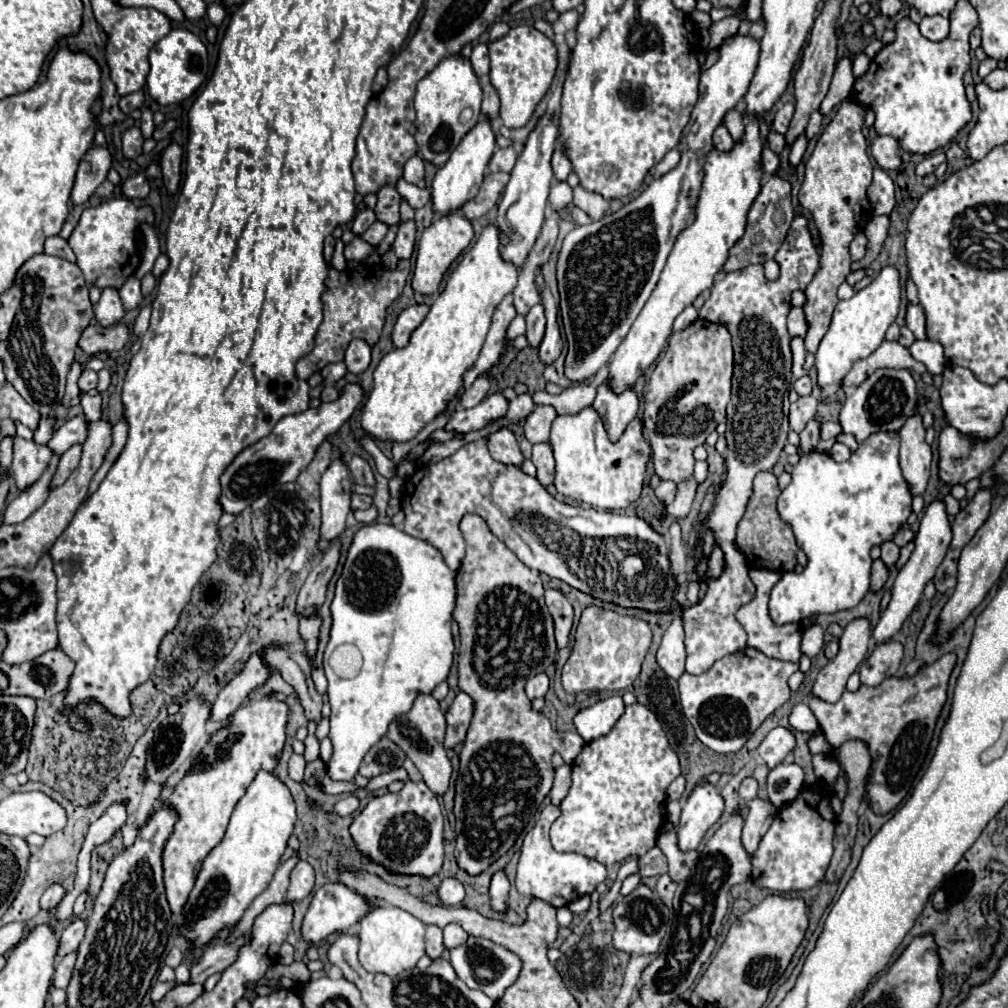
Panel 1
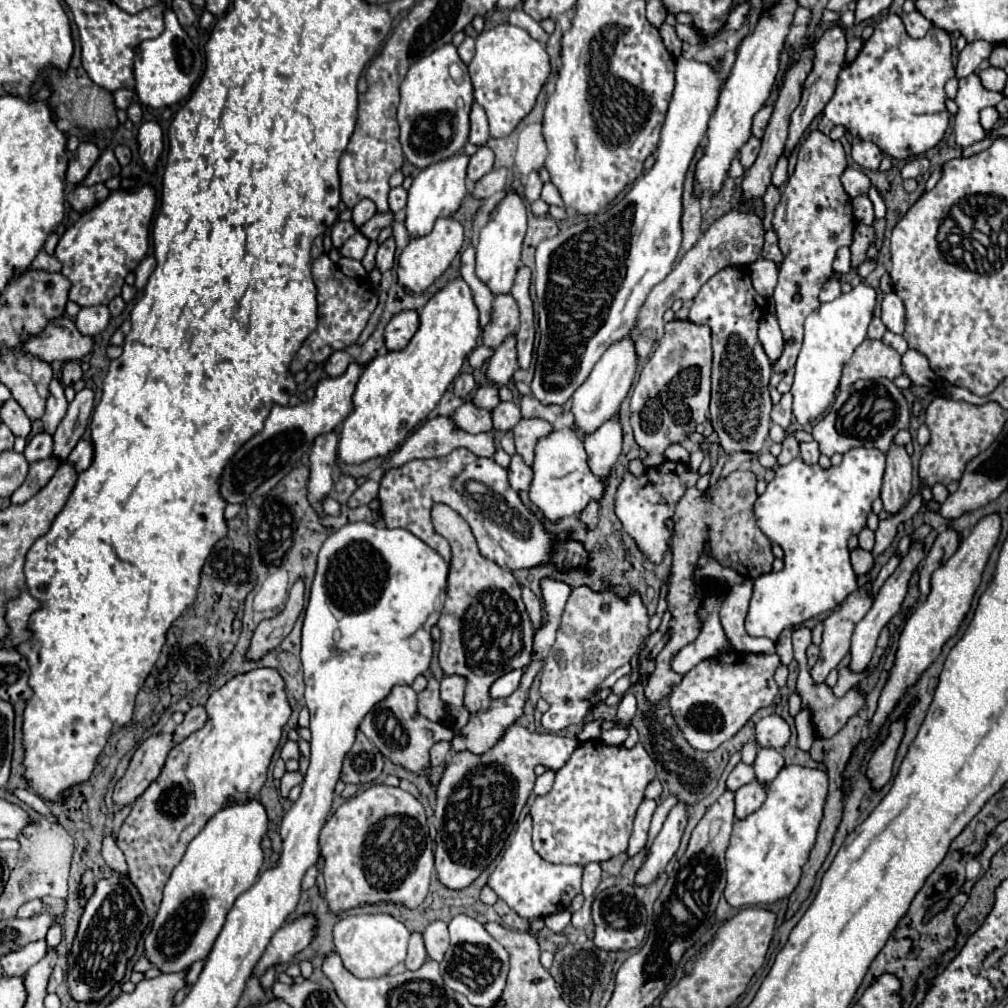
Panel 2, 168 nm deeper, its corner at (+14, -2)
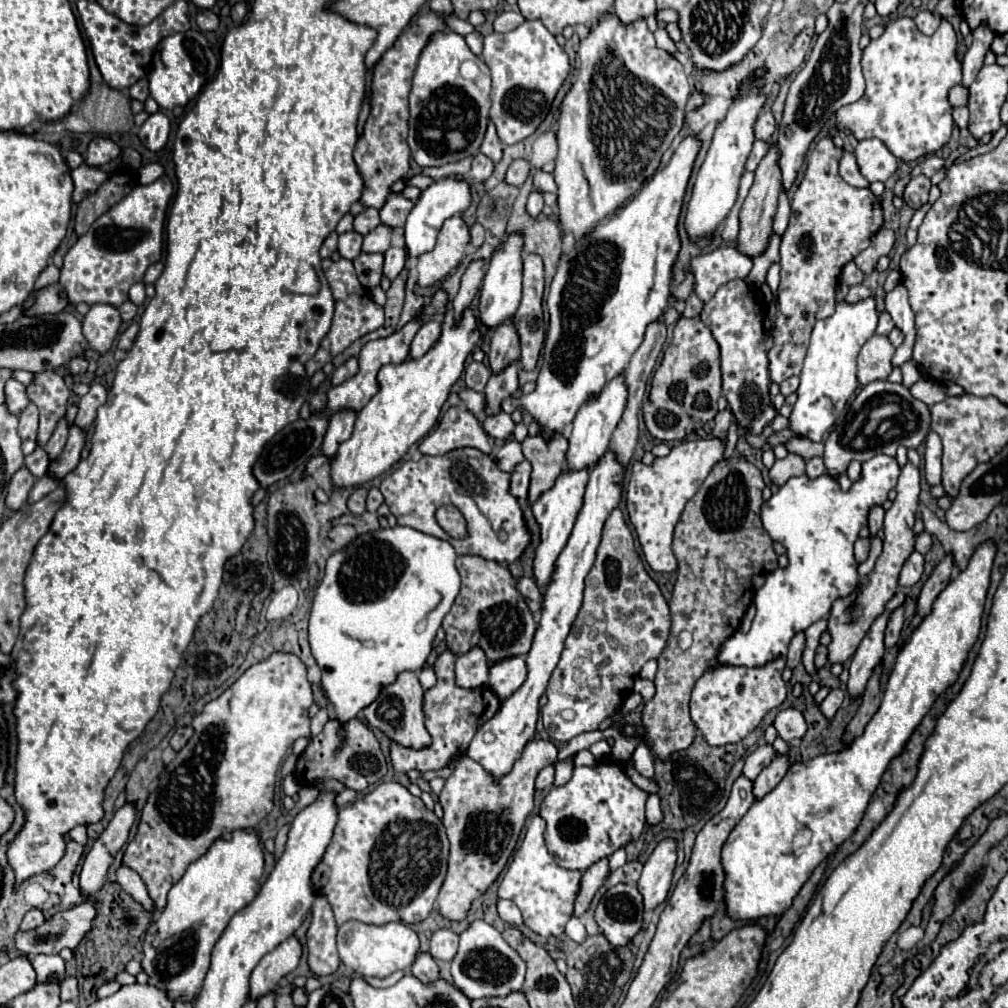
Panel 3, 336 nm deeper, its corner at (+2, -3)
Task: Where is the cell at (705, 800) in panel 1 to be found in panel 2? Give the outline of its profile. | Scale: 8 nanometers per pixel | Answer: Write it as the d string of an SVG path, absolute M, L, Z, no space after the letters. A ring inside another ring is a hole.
M676 803L676 807L670 809L662 831L650 847L650 855L636 875L636 885L648 885L654 881L664 871L668 861L676 855L684 829L688 825L688 809L690 807L686 807L686 803Z

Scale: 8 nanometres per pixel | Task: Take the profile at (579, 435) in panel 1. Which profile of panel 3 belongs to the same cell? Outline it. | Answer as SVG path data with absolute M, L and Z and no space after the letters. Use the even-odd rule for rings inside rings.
M564 470L560 478L556 480L556 484L548 492L544 492L536 504L532 504L534 518L540 526L540 544L534 552L534 580L538 584L540 594L546 592L546 586L550 584L554 574L554 562L570 538L576 516L582 508L582 496L584 496L586 484L588 484L588 470L578 470L578 472Z

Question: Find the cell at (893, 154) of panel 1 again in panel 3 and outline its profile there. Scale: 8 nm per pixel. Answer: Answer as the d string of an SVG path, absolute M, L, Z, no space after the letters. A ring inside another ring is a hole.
M878 138L860 140L858 146L854 148L854 154L858 160L860 174L868 182L874 182L874 180L886 182L898 166L898 160L894 158L894 154Z

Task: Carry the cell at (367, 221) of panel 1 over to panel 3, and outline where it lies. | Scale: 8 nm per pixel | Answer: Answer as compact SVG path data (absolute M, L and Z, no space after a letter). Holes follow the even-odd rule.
M346 232L338 238L338 252L342 258L354 260L362 250L362 236L358 232Z

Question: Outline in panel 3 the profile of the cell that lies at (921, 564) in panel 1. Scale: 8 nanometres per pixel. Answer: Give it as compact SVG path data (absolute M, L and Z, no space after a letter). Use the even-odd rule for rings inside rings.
M898 592L888 602L886 612L872 624L872 628L868 630L868 634L860 642L856 654L852 656L852 664L848 668L850 678L848 678L848 684L846 684L850 698L858 698L864 692L866 682L868 682L874 666L882 660L882 654L884 654L884 628L886 628L886 622L888 622L888 616L892 614L892 610L898 608L900 604L904 604L904 594L902 592Z

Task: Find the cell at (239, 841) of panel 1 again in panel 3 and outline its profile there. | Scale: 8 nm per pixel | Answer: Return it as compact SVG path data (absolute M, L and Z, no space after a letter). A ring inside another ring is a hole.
M236 830L232 834L232 840L216 840L202 858L192 862L186 874L170 888L168 904L162 910L160 918L154 920L144 934L144 942L142 942L144 956L140 964L142 964L142 972L148 974L148 984L164 990L172 1002L176 1000L194 1002L196 994L202 988L202 980L208 972L214 944L222 936L230 918L254 900L254 896L258 894L262 872L264 872L264 854L256 830Z

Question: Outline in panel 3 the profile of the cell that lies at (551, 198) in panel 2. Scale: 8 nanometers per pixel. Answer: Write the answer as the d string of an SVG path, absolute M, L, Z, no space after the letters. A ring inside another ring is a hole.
M542 170L534 172L534 188L542 190L542 192L556 192L556 184L554 184L554 176Z

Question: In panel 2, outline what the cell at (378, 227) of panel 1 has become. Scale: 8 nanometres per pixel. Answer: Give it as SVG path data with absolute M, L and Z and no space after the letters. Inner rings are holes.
M388 211L388 213L384 213L384 215L376 213L370 221L366 221L366 223L360 227L360 231L362 231L362 235L366 235L368 239L376 239L376 237L380 235L382 227L390 225L392 221L394 221L394 215L392 215L390 211Z

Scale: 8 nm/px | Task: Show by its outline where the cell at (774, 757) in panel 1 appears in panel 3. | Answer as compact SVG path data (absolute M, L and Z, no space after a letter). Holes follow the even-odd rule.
M786 708L786 710L780 710L776 720L774 720L774 726L780 734L780 738L784 738L786 742L794 740L794 738L802 738L806 734L806 722L804 722L804 716L800 710L796 708Z

